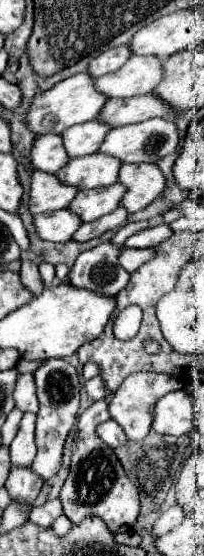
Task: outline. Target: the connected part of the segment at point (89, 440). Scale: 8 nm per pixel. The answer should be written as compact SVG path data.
M95 400L77 420L77 438L71 444L71 468L69 476L61 488L59 500L63 504L65 516L73 524L81 524L87 516L101 518L113 534L117 534L123 526L133 526L139 514L139 492L125 476L121 462L115 458L113 450L101 442L95 434L95 426L99 422L109 420L107 400Z

